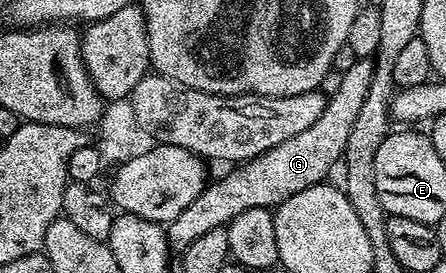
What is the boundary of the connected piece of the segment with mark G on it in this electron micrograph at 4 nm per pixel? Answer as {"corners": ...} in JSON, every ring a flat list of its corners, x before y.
{"corners":[[357,59,350,71,342,73,338,91,327,98,322,115,318,115,309,129,294,135,294,139,286,139,286,143,278,143,278,147,270,147,270,151,258,155,253,161,229,168,232,170,221,181,213,180,205,185,202,195,198,195,178,219,167,222,169,250,182,255,194,239,206,235,206,231,225,228,235,217,242,215,242,211,272,209,290,199,290,195,298,195,298,191,306,191,306,187,321,184,327,178,324,176,335,165,337,168,343,158,346,139,350,139,358,111,362,111,362,103,366,103,366,91,370,91,373,66,371,60]]}

